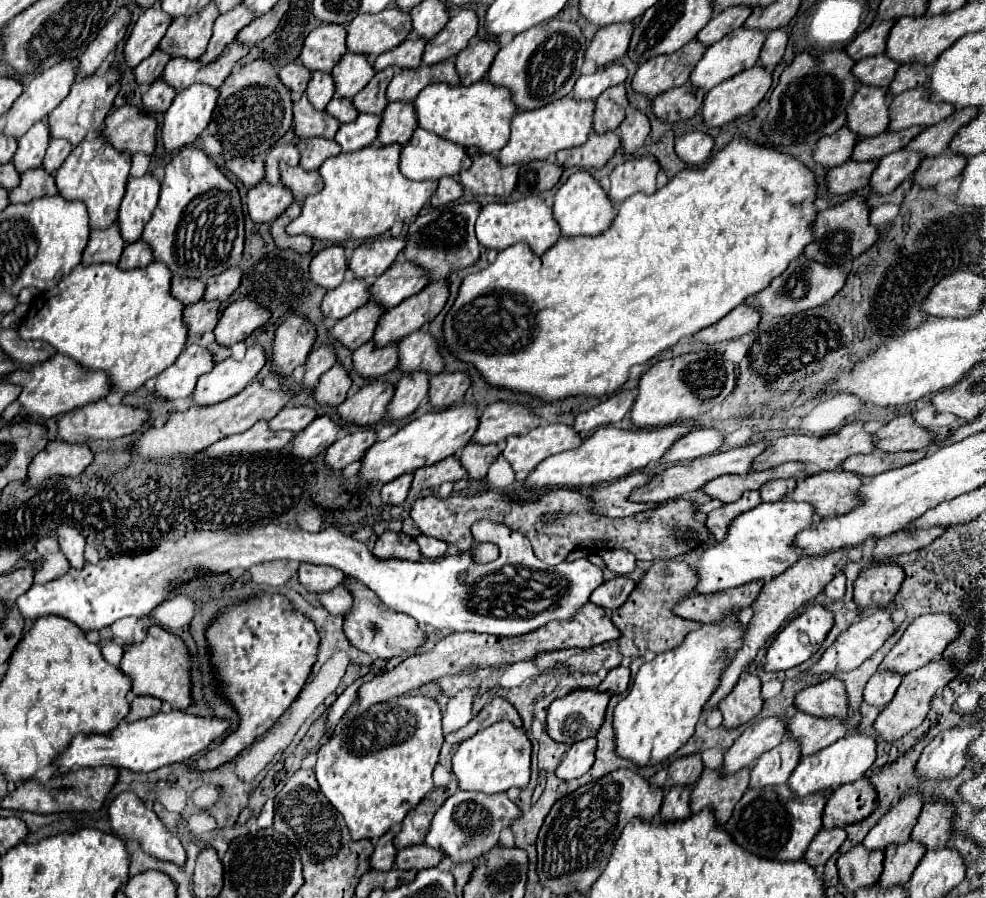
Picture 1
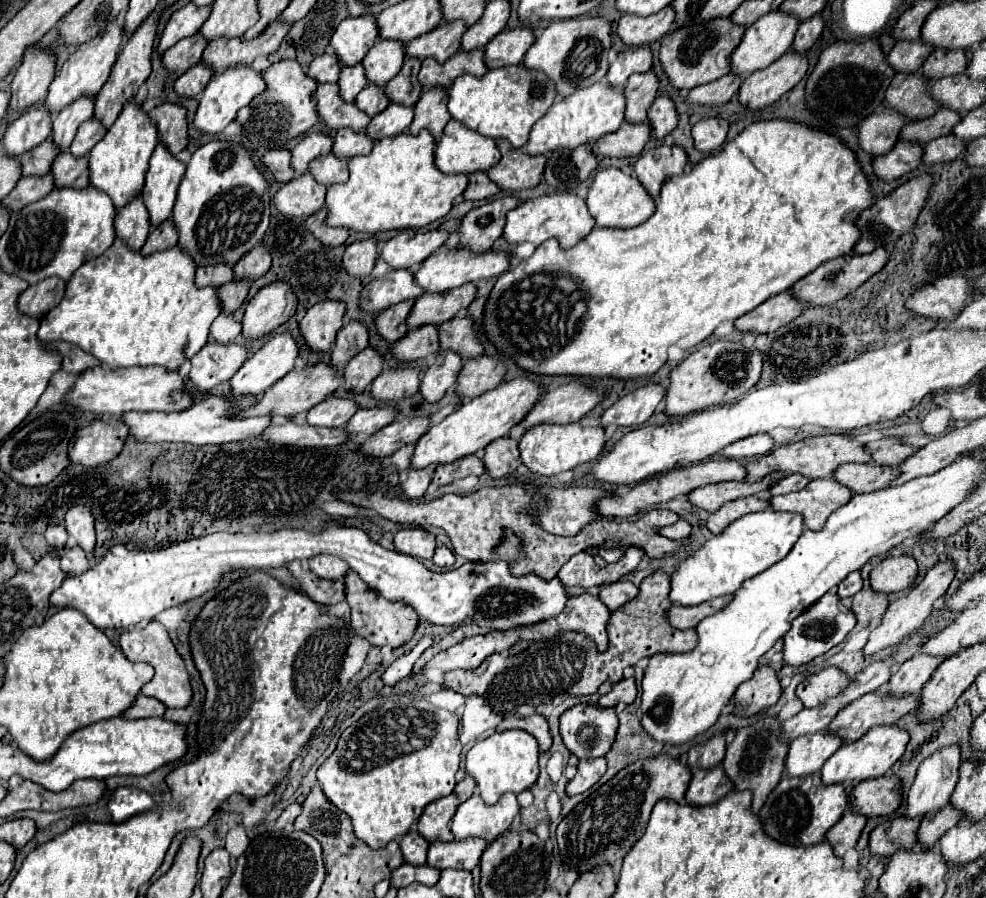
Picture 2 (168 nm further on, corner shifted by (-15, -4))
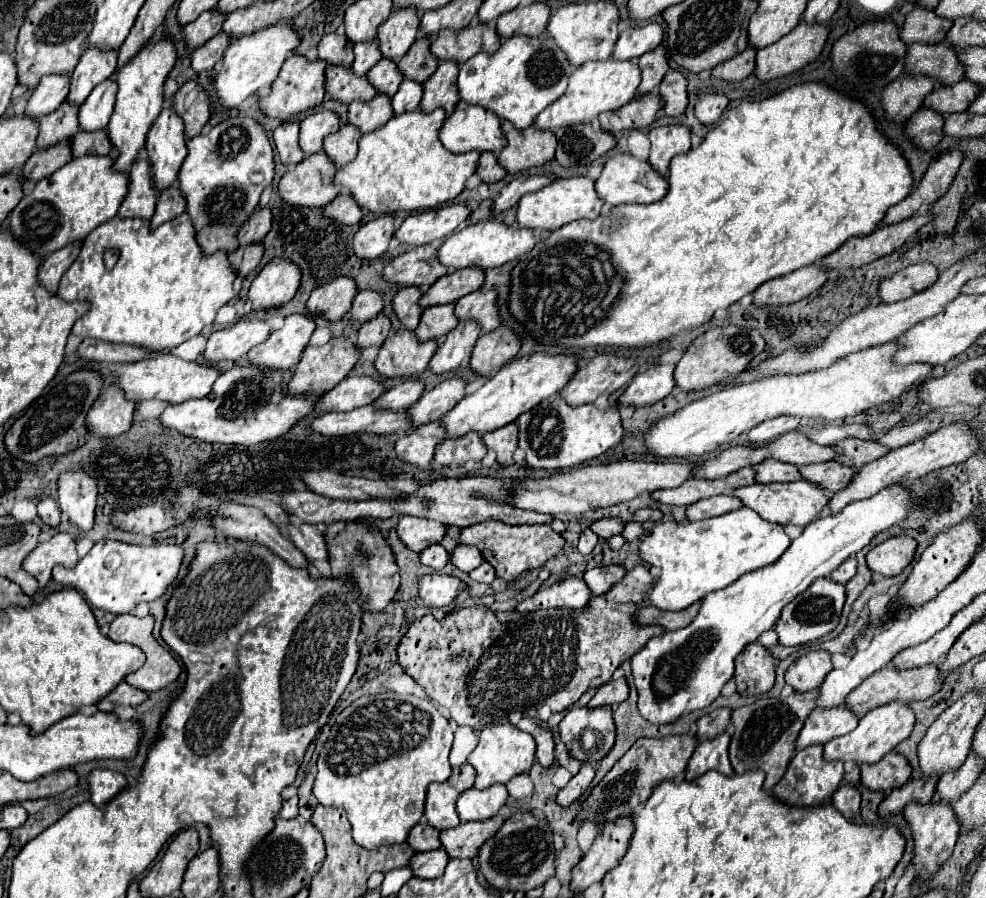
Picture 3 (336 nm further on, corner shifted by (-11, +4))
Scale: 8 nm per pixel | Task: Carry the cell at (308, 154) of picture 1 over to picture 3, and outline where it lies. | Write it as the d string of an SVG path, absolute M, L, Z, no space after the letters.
M375 96L375 100L371 100L371 104L349 104L349 112L347 112L347 124L355 126L361 134L373 132L377 128L381 128L383 122L387 122L391 118L391 100L383 98L383 96Z

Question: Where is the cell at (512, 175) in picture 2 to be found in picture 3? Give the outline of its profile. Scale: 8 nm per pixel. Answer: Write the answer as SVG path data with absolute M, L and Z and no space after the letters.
M503 122L501 128L507 138L507 146L497 156L497 162L509 174L543 166L555 156L555 136L551 132L539 132L533 126L519 132L507 122Z

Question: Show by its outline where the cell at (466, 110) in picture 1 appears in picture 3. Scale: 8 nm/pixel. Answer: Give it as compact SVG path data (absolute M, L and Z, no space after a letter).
M545 34L537 38L509 38L499 46L499 50L493 56L477 54L459 66L459 78L457 78L459 100L491 110L501 120L509 120L517 130L525 130L533 124L535 116L543 108L547 108L565 92L571 72L573 68L567 64L567 58L563 56L563 52L559 52L559 48L555 48L555 44L551 44L551 40L547 40Z

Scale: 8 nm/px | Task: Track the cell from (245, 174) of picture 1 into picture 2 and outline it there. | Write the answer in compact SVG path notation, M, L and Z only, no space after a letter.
M283 148L269 150L263 162L269 168L269 172L275 176L275 180L281 184L289 182L295 176L295 172L291 172L291 152L289 150L283 150Z

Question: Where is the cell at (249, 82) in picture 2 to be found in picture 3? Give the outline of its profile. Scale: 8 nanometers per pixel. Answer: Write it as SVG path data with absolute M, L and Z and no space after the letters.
M279 22L271 28L265 28L261 32L231 42L223 54L223 62L219 64L215 76L217 104L221 104L223 108L235 108L245 98L257 94L261 88L267 88L275 80L281 64L287 60L287 56L291 56L297 44L299 44L299 36L291 26L291 22Z

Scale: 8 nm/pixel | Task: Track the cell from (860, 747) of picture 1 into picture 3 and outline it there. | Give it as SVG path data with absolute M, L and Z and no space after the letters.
M891 702L891 704L885 704L885 706L879 706L871 712L867 712L861 720L859 720L859 726L845 734L845 736L839 736L839 740L831 740L831 744L825 744L823 746L823 758L827 762L847 762L847 760L853 760L857 764L875 764L879 762L885 754L889 754L901 740L905 740L911 730L915 726L915 716L913 712L907 708L907 704L903 702Z

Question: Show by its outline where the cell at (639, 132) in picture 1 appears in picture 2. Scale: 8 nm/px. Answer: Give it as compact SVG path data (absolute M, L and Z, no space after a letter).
M657 96L657 100L649 108L649 122L653 126L653 134L663 140L671 130L677 128L679 114L675 110L675 102L669 96Z

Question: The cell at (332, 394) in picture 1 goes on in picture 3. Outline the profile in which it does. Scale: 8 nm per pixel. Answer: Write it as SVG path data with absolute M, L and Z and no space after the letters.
M379 314L375 320L371 322L365 322L357 336L355 336L355 346L363 352L367 350L369 346L375 346L375 348L381 348L381 344L385 342L387 334L389 334L389 328L391 328L391 322L389 318L385 318L383 314Z

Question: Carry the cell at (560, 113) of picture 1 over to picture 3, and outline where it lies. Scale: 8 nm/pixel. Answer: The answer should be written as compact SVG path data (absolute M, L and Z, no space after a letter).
M603 60L603 62L587 62L579 66L571 78L565 94L557 98L551 106L547 106L537 118L535 118L535 128L537 130L549 130L555 132L557 128L565 128L571 124L587 124L595 122L601 112L609 110L619 110L627 102L635 98L635 90L641 82L637 62L627 60L627 62L615 62L615 60Z

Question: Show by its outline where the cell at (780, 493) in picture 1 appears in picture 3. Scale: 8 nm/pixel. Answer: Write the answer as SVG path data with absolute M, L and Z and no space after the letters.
M765 460L761 462L757 468L757 482L769 484L769 482L795 482L801 478L799 468L787 462L779 462L779 460Z

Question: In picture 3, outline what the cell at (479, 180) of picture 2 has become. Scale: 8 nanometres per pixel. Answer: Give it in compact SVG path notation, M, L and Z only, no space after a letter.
M483 152L481 158L479 158L479 164L477 164L477 174L483 182L493 184L493 182L499 182L505 176L505 170L499 168L499 164L497 164L497 160L491 152Z

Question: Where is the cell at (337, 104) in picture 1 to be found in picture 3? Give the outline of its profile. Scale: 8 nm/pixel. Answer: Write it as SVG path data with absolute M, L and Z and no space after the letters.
M381 58L369 72L367 72L367 80L369 84L377 90L377 94L383 94L383 96L393 96L403 80L403 76L399 76L399 70L397 70L397 64L393 60L387 60L387 58Z

